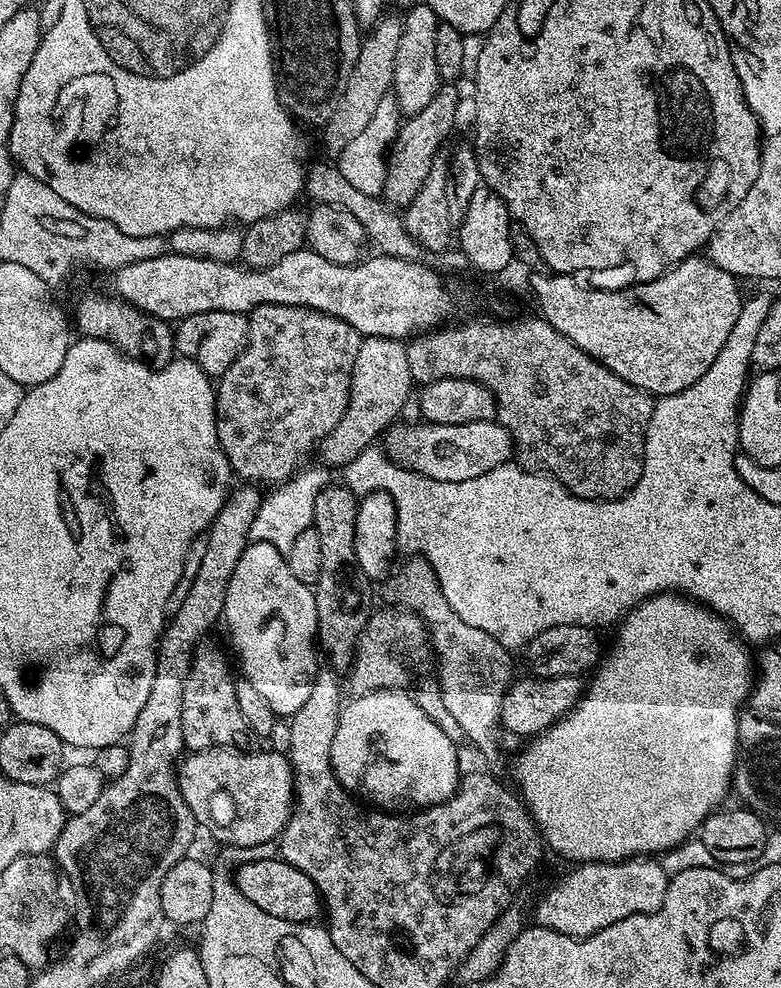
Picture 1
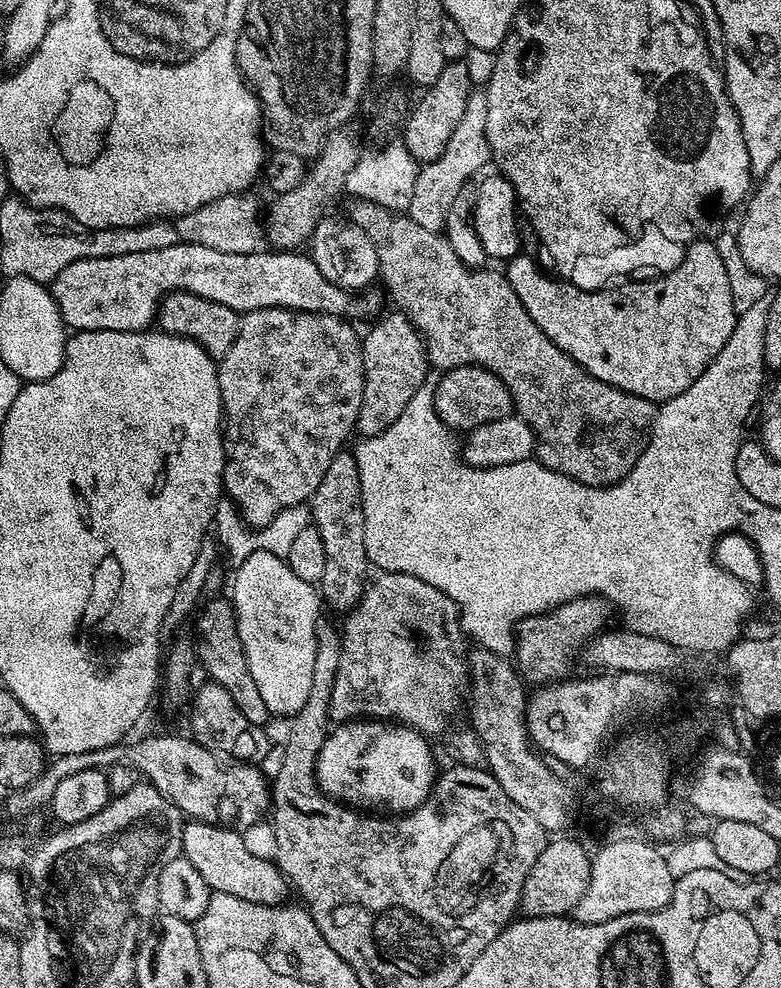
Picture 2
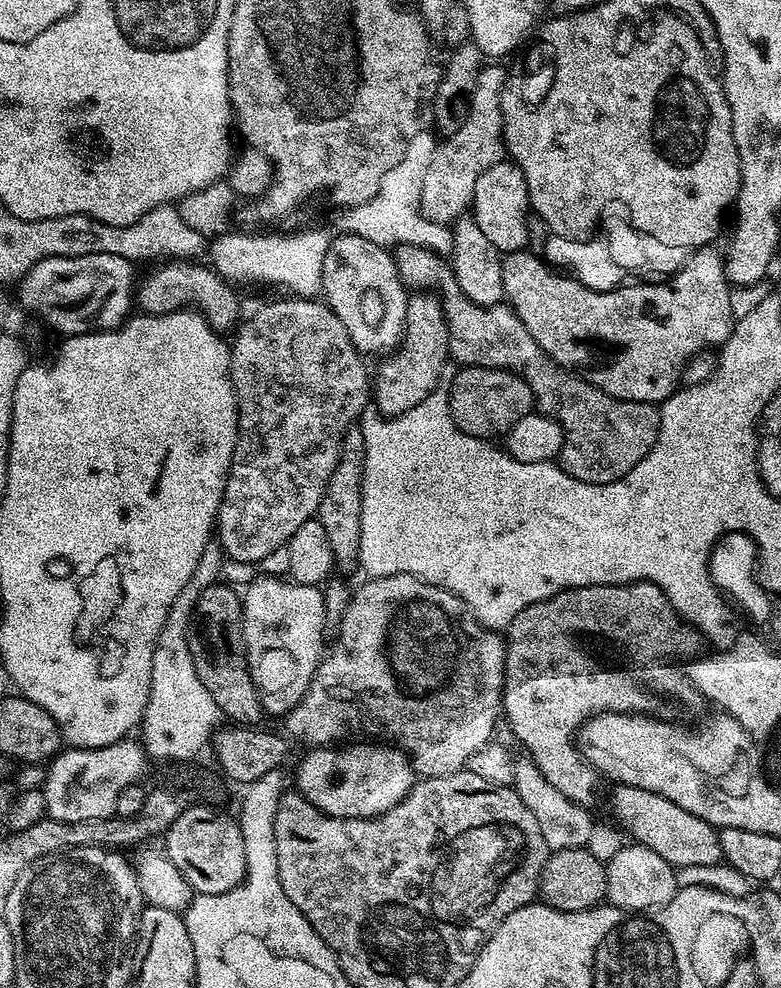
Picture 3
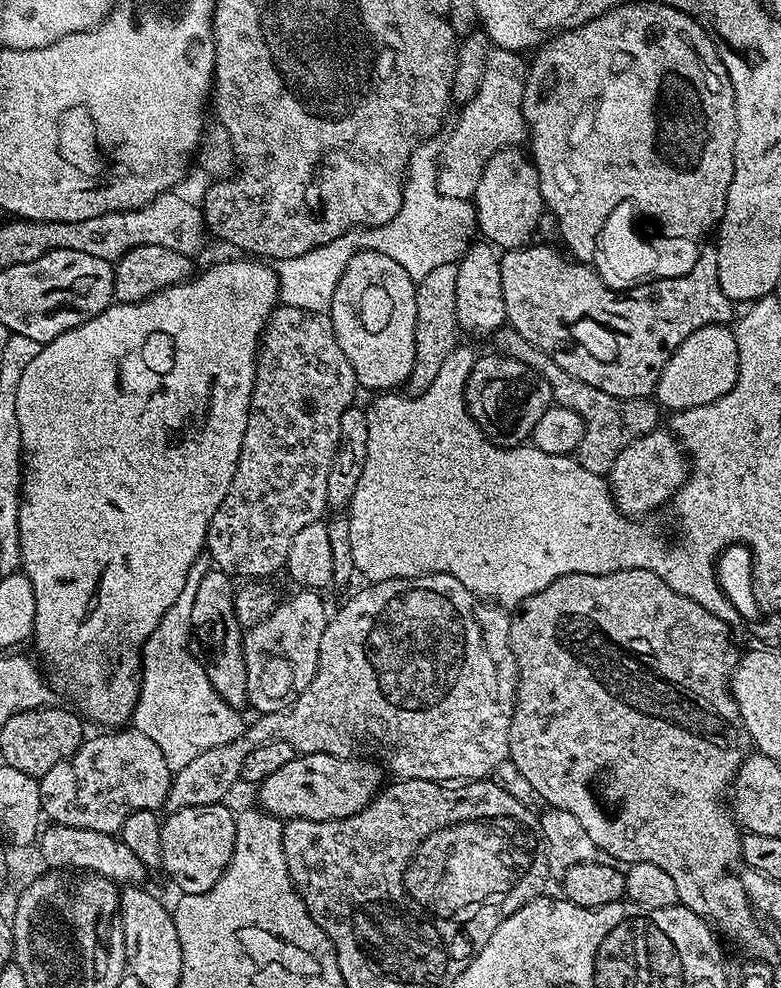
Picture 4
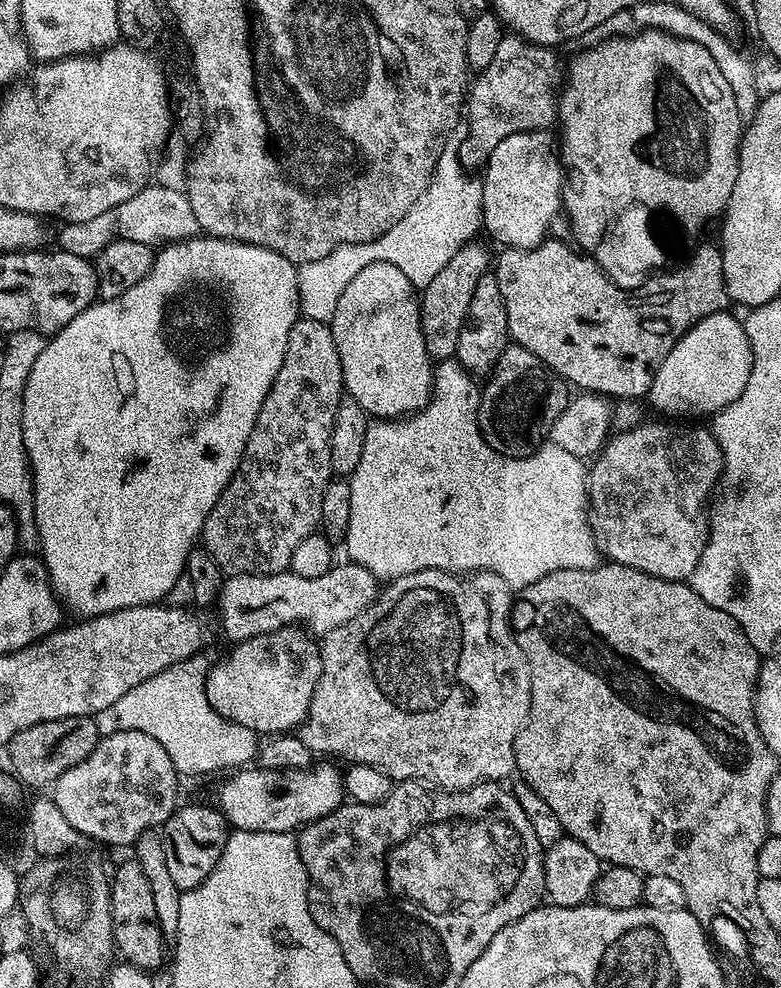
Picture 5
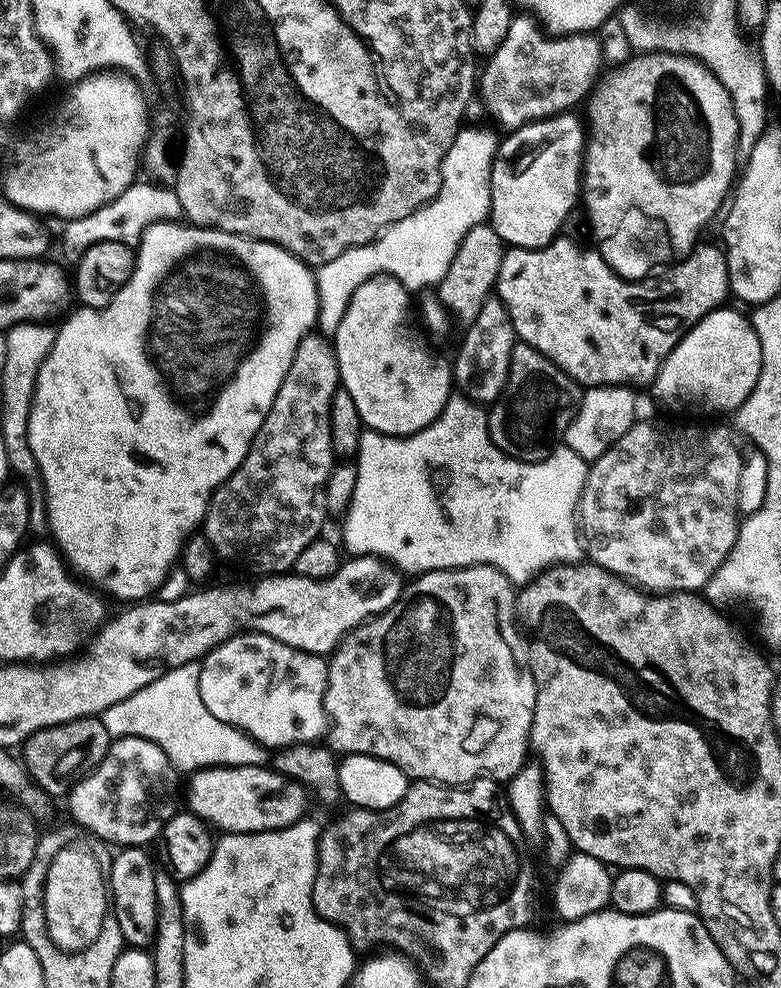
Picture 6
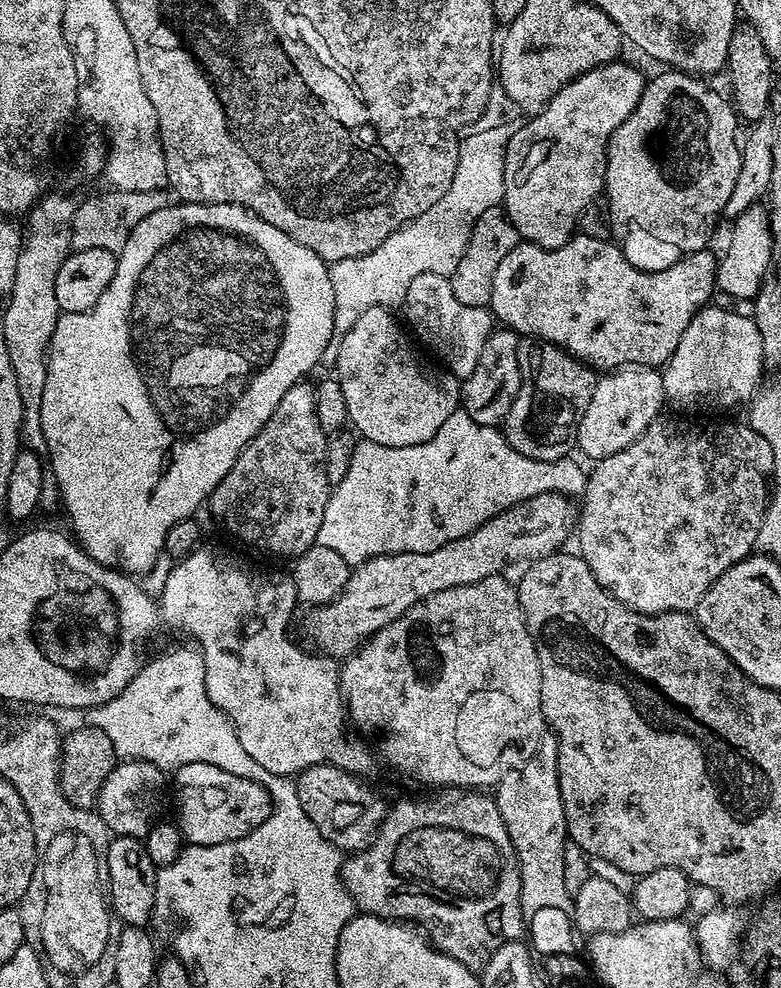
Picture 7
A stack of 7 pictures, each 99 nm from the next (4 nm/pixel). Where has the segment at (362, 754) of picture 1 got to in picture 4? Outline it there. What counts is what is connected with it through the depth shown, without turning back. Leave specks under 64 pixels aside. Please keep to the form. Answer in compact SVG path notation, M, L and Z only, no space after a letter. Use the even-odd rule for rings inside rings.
M298 754L286 766L261 780L259 807L281 822L341 820L358 814L381 791L381 765L363 758L347 760L330 754Z

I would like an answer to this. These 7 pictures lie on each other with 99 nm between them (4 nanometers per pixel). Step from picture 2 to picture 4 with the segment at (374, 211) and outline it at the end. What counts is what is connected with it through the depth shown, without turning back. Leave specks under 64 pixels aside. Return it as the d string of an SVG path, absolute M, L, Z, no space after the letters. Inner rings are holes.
M510 326L498 329L494 334L495 340L495 351L499 355L509 356L518 362L526 362L526 366L530 366L535 372L542 374L542 378L546 378L546 382L550 382L553 401L559 407L574 410L574 414L578 414L582 418L584 437L578 449L578 459L582 467L590 470L595 476L604 476L609 472L614 466L614 458L618 458L618 454L622 454L622 450L626 450L626 446L630 446L630 442L657 431L659 424L656 423L659 422L662 412L655 399L618 398L614 394L606 394L606 390L598 390L598 386L590 386L586 382L566 374L566 370L562 370L562 366L558 366L545 352L538 350L538 346L526 342L526 338L522 338L522 334L518 334L518 330L514 330Z

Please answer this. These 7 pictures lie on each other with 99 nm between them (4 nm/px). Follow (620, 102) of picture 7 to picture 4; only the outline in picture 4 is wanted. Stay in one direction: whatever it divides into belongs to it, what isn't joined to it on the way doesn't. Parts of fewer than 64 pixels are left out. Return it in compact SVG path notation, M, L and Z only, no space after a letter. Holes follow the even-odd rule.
M516 146L494 154L494 158L486 162L486 170L482 170L482 182L478 182L474 203L476 226L487 243L500 250L531 245L532 235L537 235L540 227L540 216L546 211L531 155Z

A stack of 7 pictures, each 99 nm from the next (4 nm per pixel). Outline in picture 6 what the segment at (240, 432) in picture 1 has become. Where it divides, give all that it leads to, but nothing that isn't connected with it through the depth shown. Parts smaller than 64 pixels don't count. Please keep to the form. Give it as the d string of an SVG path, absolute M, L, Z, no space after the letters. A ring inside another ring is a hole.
M319 334L305 336L294 354L294 362L290 362L290 370L286 370L286 378L282 378L282 386L278 386L278 394L274 398L274 406L270 406L270 414L266 414L266 422L258 426L258 434L254 434L254 442L250 442L246 458L242 458L238 470L234 470L234 474L218 486L208 503L202 534L212 543L212 550L221 561L244 563L246 567L260 572L256 574L284 574L295 569L298 554L302 554L310 542L321 539L323 532L320 531L324 528L324 516L328 512L324 484L334 463L330 406L339 387L340 371L335 347Z

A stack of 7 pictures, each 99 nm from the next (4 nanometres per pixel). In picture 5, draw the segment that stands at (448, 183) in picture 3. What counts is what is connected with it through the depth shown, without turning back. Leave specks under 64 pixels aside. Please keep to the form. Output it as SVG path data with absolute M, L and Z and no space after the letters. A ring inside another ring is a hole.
M504 34L495 51L490 64L471 81L470 91L466 96L466 124L468 120L468 137L464 144L468 147L469 165L483 165L488 156L502 142L502 138L510 138L510 134L519 132L539 132L548 130L557 123L558 116L558 84L556 75L560 72L560 60L551 47L532 44L515 34Z

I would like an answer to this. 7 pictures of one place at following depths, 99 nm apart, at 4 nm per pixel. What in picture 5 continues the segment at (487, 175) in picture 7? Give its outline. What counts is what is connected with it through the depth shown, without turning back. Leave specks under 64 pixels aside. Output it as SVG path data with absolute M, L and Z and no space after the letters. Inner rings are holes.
M446 150L436 164L436 174L430 186L418 198L418 202L398 221L393 228L386 230L376 240L365 244L343 244L338 246L326 258L318 262L306 262L299 265L296 277L300 291L300 310L307 319L328 324L334 310L338 310L338 298L342 290L350 286L358 270L366 270L374 262L390 262L398 266L410 278L417 289L422 290L458 254L463 244L477 239L476 231L481 231L484 222L482 210L483 179L467 176L465 165L456 161L452 150Z

